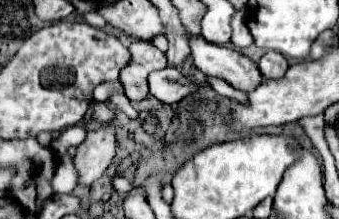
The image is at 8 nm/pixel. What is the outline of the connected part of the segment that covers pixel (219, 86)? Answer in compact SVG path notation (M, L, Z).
M207 77L207 83L219 95L235 99L238 102L247 102L247 97L245 92L233 88L231 85L229 85L227 82L225 82L222 79L215 77Z

